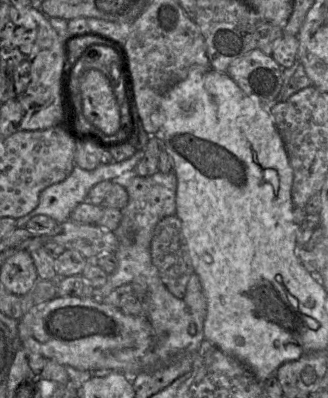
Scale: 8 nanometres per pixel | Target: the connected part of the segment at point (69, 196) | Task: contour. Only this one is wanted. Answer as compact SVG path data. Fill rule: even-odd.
M137 150L133 156L126 160L120 162L112 162L109 164L101 163L94 170L85 170L78 165L75 165L71 174L65 180L50 185L41 191L38 206L31 213L16 219L17 228L24 228L31 218L41 214L52 217L58 223L66 222L70 219L70 214L73 209L78 204L86 200L90 189L94 185L104 180L113 180L118 176L122 175L124 172L134 170L139 162L139 159L143 156L144 150Z

